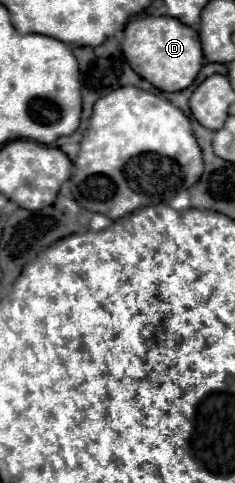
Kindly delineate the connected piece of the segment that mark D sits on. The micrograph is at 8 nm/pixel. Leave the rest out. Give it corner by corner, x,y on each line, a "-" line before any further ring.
144,16
140,20
130,20
124,28
122,52
136,74
164,92
178,92
188,88
204,62
196,30
184,26
178,18
172,16

